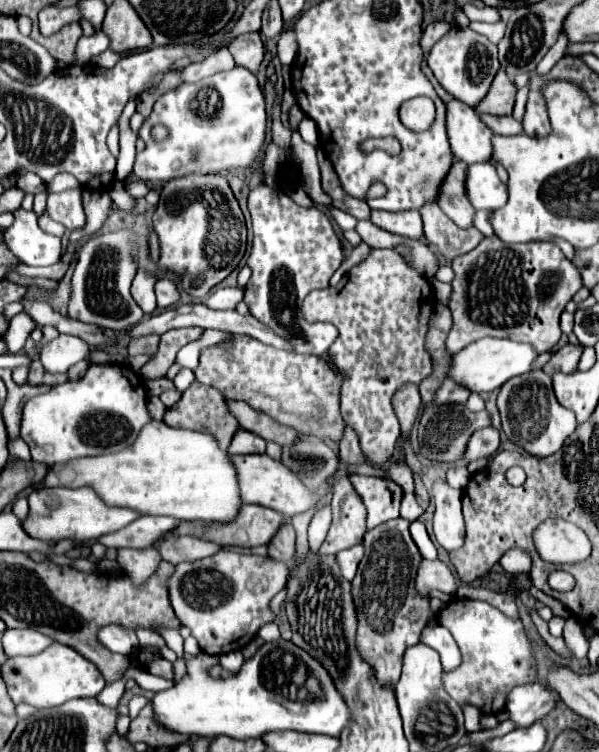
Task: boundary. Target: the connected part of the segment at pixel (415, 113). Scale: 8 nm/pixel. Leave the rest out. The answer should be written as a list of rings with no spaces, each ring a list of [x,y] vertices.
[[[419,96],[419,98],[411,98],[407,100],[401,110],[399,110],[399,116],[401,116],[401,122],[405,124],[405,128],[409,130],[419,130],[419,132],[425,132],[433,126],[433,120],[435,120],[435,104],[425,98],[425,96]]]

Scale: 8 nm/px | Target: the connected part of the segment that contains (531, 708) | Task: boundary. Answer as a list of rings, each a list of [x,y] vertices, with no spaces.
[[[539,682],[517,686],[511,690],[511,694],[507,698],[509,720],[517,728],[531,726],[533,722],[541,720],[551,710],[555,700],[557,700],[557,696],[549,690],[545,690]]]

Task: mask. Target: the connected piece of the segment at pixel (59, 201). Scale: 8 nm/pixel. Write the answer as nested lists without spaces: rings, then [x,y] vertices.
[[[65,190],[59,194],[47,194],[47,214],[63,224],[69,232],[85,226],[85,214],[81,206],[81,190]]]

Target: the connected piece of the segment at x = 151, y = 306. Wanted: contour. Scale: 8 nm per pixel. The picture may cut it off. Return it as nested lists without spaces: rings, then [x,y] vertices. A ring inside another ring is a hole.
[[[139,270],[135,280],[133,280],[133,286],[131,286],[131,294],[135,298],[135,302],[141,306],[141,310],[145,314],[151,314],[155,312],[155,274],[151,274],[149,270]]]

